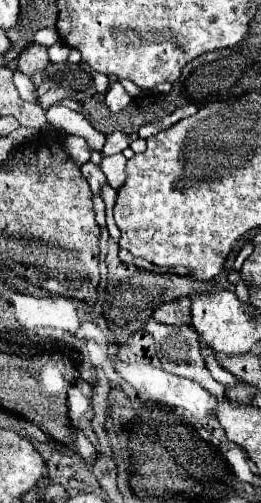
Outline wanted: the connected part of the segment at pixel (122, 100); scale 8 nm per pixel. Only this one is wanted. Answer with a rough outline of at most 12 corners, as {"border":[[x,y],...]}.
{"border":[[119,81],[109,87],[106,105],[114,113],[131,97]]}

